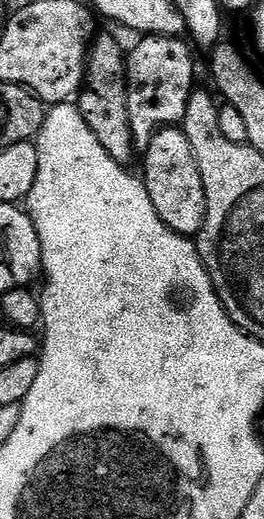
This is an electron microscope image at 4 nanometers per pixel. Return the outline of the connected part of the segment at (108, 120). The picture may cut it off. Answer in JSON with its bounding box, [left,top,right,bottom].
[78,32,138,166]

